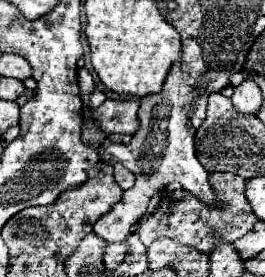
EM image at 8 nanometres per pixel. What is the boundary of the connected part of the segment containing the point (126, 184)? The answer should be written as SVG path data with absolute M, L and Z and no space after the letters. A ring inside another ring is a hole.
M120 162L114 166L114 178L116 178L117 184L124 191L128 190L135 181L135 178L132 177L132 172L128 168L124 168Z

